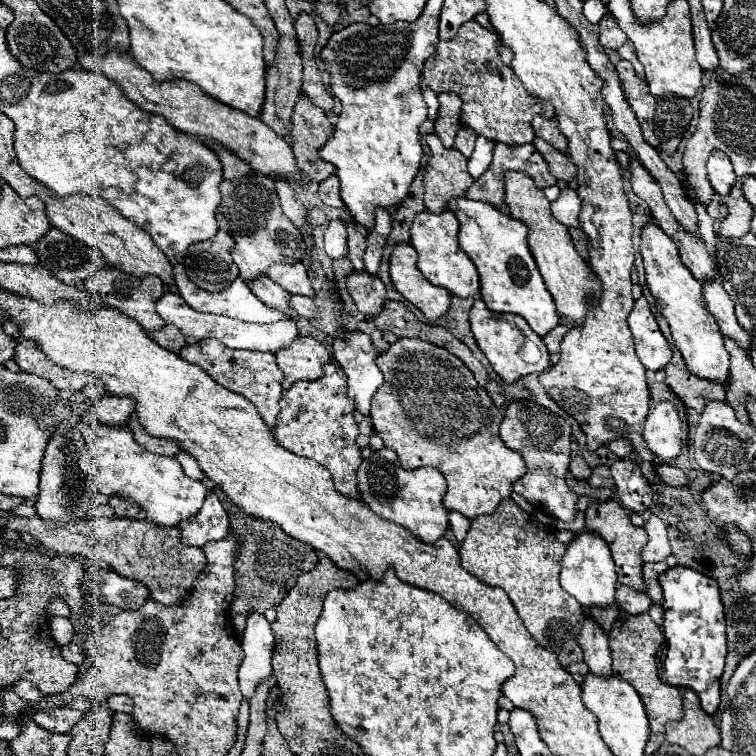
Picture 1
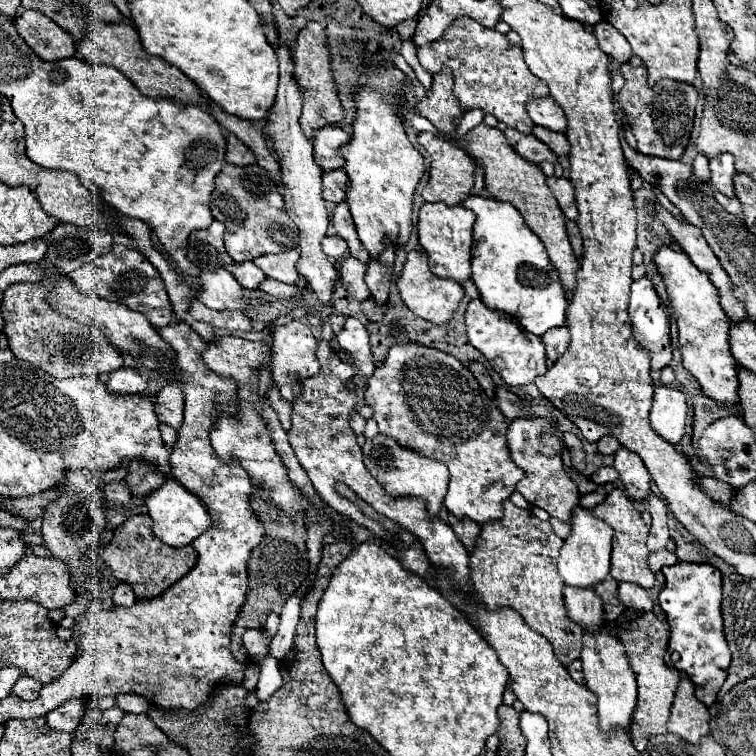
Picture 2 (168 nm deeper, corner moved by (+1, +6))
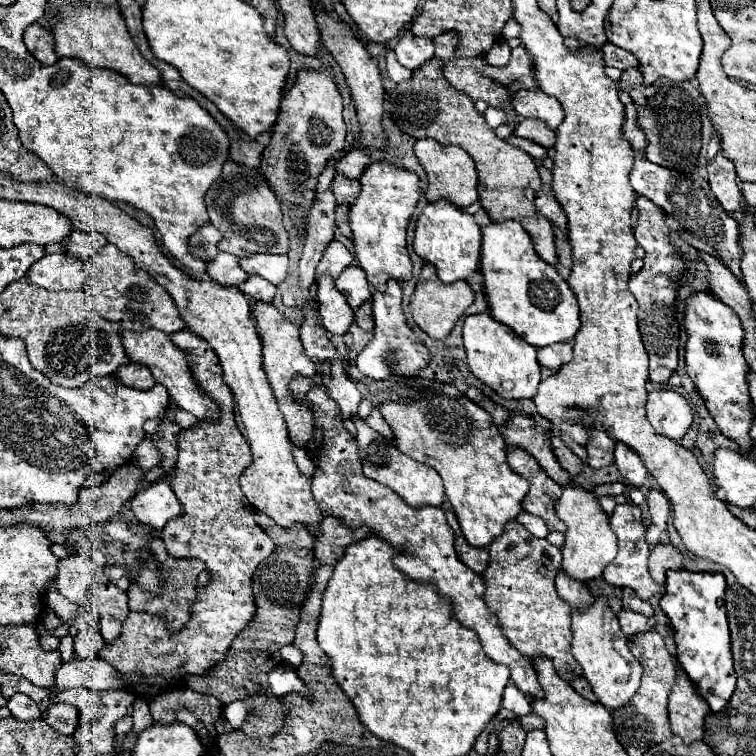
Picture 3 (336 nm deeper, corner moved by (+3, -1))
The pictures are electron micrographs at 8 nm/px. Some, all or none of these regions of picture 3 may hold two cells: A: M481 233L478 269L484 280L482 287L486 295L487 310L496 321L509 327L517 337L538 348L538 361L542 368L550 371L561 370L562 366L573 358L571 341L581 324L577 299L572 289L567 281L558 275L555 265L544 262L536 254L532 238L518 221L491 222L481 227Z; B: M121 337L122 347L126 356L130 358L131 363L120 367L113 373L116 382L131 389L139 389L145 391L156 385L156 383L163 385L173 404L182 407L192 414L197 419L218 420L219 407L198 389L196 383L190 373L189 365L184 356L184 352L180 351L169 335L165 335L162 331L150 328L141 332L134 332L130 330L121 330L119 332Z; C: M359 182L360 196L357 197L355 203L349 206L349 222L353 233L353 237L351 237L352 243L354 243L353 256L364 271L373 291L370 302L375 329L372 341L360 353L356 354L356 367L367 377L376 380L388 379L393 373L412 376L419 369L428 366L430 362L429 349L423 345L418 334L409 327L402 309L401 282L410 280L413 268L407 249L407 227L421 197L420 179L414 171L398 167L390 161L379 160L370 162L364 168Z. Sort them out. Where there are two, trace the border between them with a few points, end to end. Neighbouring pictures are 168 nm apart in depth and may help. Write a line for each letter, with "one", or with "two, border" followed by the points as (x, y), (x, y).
A: two, border (570, 342), (555, 342), (538, 348)
B: two, border (131, 362), (135, 361), (143, 364), (157, 382)
C: two, border (400, 282), (393, 278), (386, 284), (384, 290), (373, 291)

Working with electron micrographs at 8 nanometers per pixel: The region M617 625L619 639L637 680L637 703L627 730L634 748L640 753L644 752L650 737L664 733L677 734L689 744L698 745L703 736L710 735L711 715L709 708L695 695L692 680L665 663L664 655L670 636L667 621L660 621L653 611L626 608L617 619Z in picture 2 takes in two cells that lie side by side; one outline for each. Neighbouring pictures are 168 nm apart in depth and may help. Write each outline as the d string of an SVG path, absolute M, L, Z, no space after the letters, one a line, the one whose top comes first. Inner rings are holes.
M626 608L617 619L617 625L619 625L619 639L627 652L637 680L637 703L627 733L634 748L641 753L648 745L650 737L667 733L667 723L682 672L669 667L664 660L670 636L667 621L660 621L653 611Z
M682 674L672 703L667 733L677 734L689 744L698 745L703 736L710 735L709 708L695 695L694 683Z

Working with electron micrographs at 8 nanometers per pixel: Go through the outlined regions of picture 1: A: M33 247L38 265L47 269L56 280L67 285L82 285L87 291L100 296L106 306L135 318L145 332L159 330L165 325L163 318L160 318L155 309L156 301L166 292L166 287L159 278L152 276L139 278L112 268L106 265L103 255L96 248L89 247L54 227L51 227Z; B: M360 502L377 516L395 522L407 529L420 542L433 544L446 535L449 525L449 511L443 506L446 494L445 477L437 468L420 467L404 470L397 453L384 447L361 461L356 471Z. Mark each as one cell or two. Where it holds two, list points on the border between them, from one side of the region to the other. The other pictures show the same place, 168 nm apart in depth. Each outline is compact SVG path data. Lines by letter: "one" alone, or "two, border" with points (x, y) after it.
A: two, border (106, 267), (95, 271), (82, 285)
B: one

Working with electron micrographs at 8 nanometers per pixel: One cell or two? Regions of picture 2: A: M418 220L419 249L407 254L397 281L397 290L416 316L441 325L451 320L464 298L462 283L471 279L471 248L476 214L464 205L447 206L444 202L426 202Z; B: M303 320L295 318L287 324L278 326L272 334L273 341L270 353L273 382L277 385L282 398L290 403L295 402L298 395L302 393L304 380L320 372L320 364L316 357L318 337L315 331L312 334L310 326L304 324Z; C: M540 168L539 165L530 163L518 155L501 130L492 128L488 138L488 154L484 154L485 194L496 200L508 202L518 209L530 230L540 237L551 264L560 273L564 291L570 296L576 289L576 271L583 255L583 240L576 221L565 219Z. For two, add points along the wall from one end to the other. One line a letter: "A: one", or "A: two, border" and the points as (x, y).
A: two, border (420, 248), (427, 255), (428, 267), (432, 273), (441, 278), (455, 279), (461, 283)
B: one
C: two, border (565, 219), (565, 232), (572, 252), (578, 261)

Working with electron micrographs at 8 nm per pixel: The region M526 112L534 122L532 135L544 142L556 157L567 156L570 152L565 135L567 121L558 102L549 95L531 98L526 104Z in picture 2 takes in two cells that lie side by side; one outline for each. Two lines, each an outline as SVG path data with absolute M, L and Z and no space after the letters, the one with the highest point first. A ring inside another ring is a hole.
M549 95L531 98L526 104L526 112L534 125L548 128L554 132L566 133L567 121L564 110Z
M534 125L532 135L544 142L556 154L556 157L567 156L570 152L570 143L563 132L554 132L548 128Z

